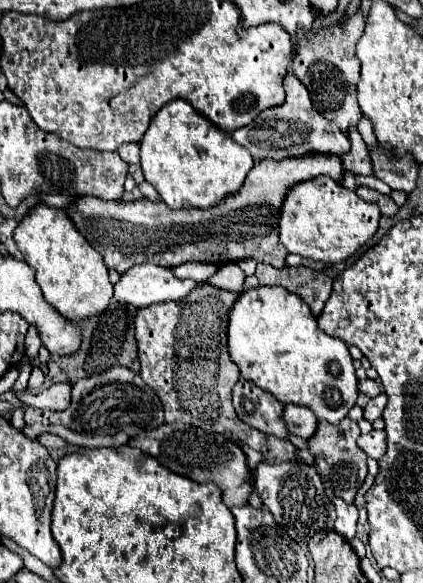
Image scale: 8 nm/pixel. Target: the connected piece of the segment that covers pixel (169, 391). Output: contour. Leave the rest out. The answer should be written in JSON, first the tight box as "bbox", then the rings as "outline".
{"bbox":[134,286,298,480],"outline":[[[200,286],[192,290],[186,300],[140,308],[136,312],[134,324],[140,376],[162,400],[166,422],[184,422],[232,438],[246,454],[248,478],[252,480],[260,462],[298,462],[298,450],[288,440],[272,438],[258,432],[256,428],[246,426],[234,412],[232,386],[238,382],[240,372],[238,366],[230,360],[226,348],[226,326],[228,310],[238,296],[238,292]]]}

